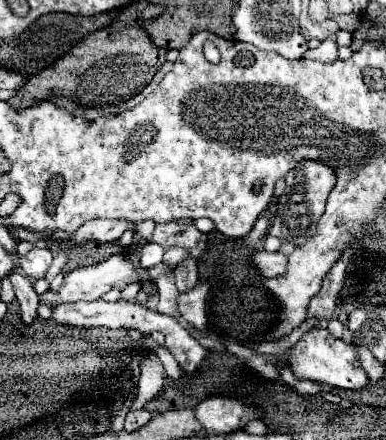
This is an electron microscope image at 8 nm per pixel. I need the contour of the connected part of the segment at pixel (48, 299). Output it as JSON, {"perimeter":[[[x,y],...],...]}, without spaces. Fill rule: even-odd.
{"perimeter":[[[114,255],[98,265],[80,267],[64,277],[58,291],[46,291],[40,295],[40,303],[56,307],[74,301],[96,301],[112,287],[124,289],[136,281],[136,273],[126,255]]]}

